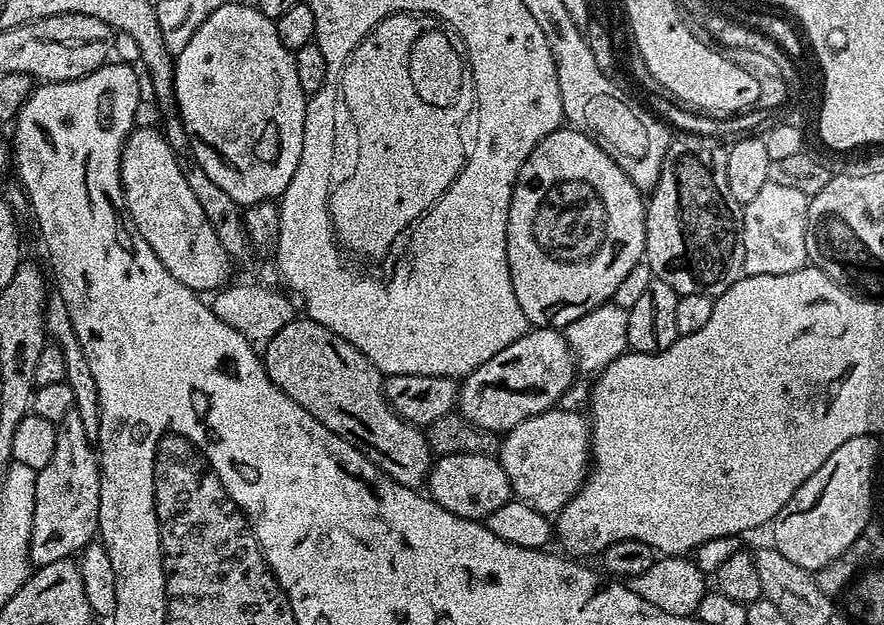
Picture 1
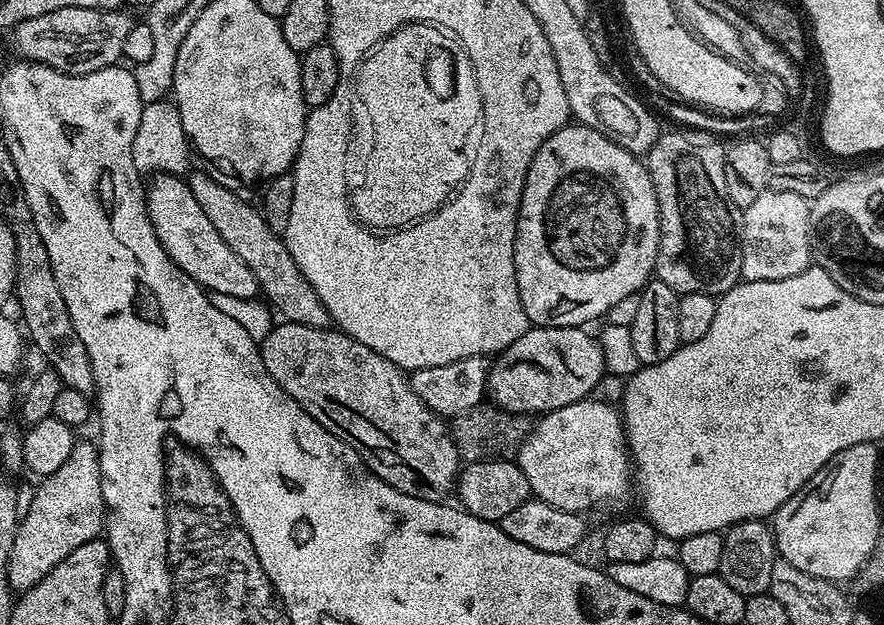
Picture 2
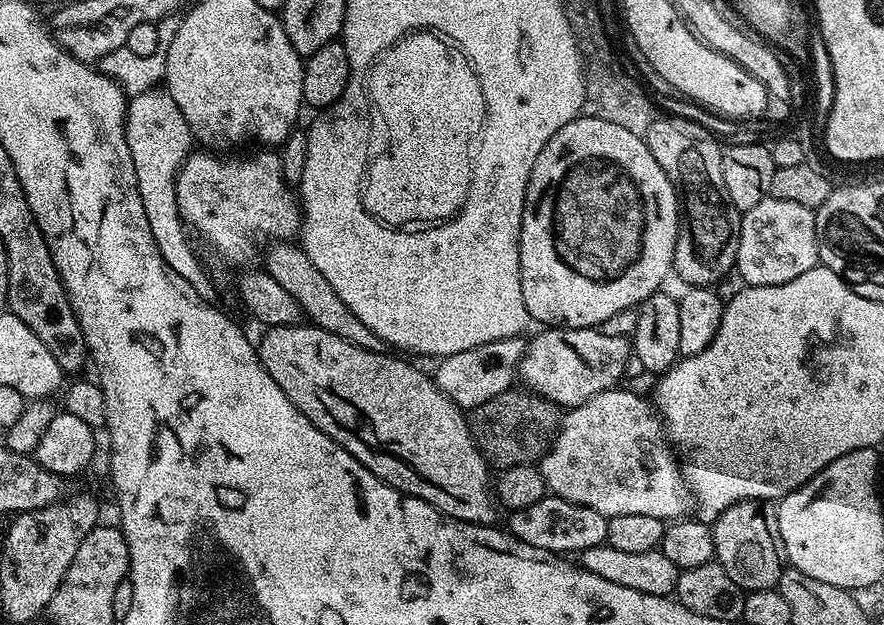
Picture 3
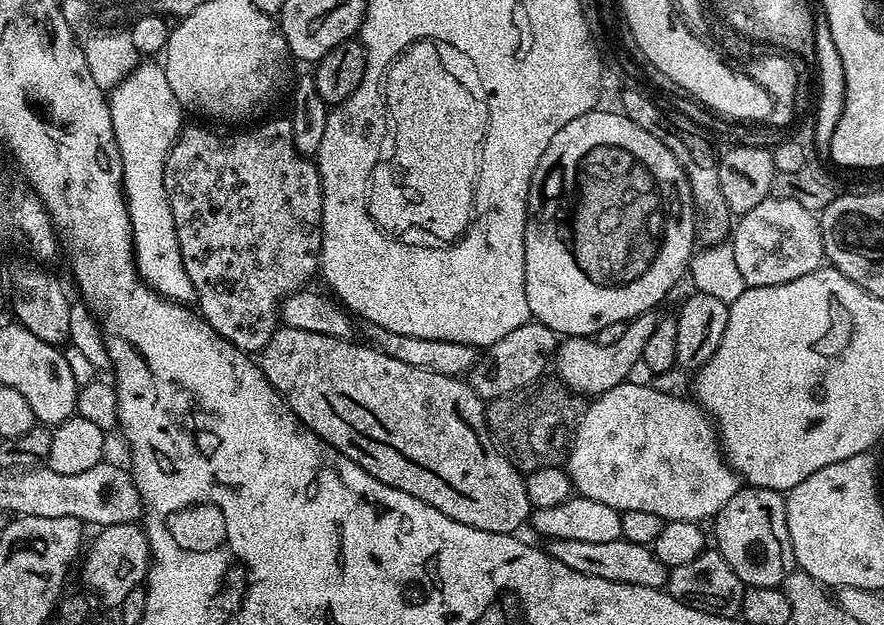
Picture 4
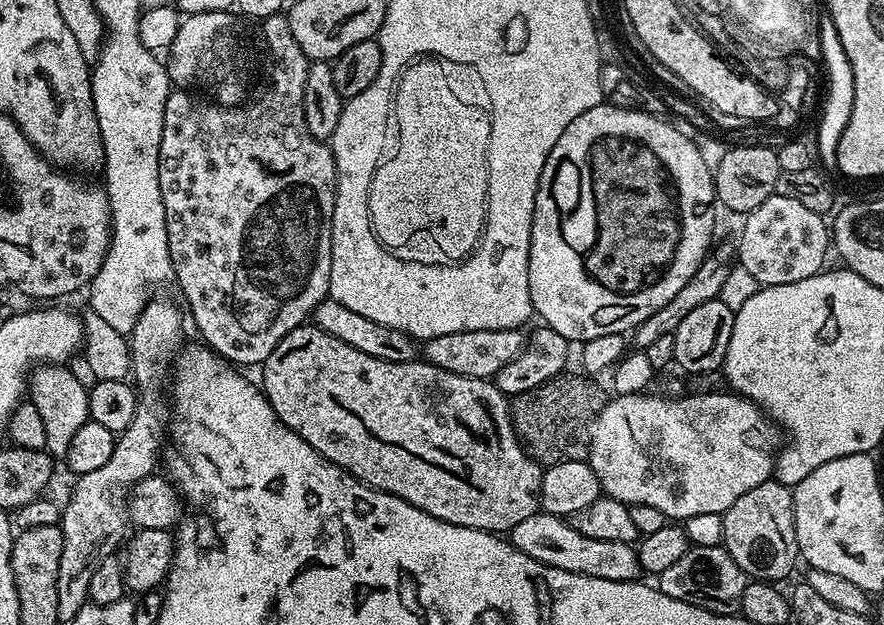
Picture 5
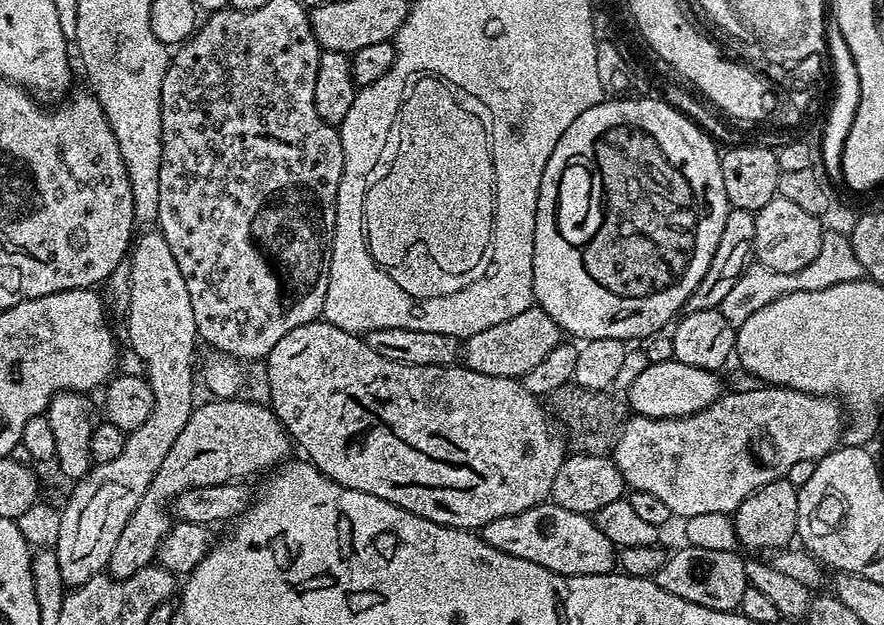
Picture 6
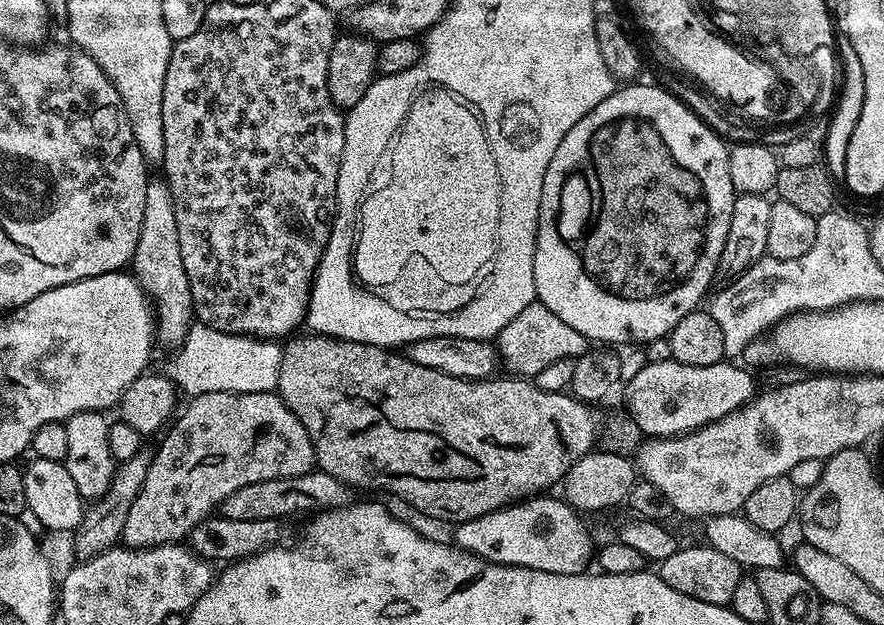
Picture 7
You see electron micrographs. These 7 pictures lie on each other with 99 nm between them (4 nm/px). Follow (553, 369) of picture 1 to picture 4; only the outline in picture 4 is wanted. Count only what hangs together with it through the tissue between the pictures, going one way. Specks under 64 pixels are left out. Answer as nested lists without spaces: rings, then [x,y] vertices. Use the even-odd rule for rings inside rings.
[[[655,311],[644,312],[636,319],[627,323],[628,329],[618,342],[600,344],[594,338],[583,336],[570,336],[559,341],[554,357],[555,375],[574,392],[579,392],[588,398],[602,395],[606,390],[627,381],[630,370],[639,360],[644,359],[646,342],[655,334],[661,317]]]

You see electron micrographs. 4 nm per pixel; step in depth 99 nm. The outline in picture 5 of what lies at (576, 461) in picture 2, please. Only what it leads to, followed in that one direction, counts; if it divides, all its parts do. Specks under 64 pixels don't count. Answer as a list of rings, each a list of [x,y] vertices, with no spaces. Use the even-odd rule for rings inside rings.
[[[731,390],[723,391],[696,392],[693,396],[680,394],[675,398],[669,398],[664,394],[661,394],[662,396],[650,396],[651,394],[613,395],[605,403],[603,410],[598,414],[595,426],[592,428],[592,448],[588,451],[587,459],[588,465],[594,470],[594,474],[598,474],[601,493],[627,505],[654,506],[657,510],[662,510],[662,514],[666,514],[669,521],[688,522],[684,520],[690,519],[691,516],[719,517],[728,507],[738,501],[742,494],[754,489],[754,486],[759,486],[767,480],[773,479],[774,457],[782,444],[781,433],[777,431],[773,421],[769,420],[767,415],[761,412],[760,407],[753,400],[748,400],[745,396],[737,396]]]

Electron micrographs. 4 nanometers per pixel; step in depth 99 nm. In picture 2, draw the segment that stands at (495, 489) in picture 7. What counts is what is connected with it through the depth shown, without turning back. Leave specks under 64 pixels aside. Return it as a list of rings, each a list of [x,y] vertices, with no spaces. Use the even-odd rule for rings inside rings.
[[[280,322],[272,327],[270,334],[266,334],[264,340],[259,341],[259,346],[260,357],[270,374],[270,378],[274,378],[274,382],[278,382],[278,386],[282,386],[282,390],[286,390],[286,394],[290,394],[290,398],[294,398],[294,402],[298,402],[298,406],[302,406],[302,410],[306,410],[306,414],[310,414],[310,418],[314,418],[322,427],[330,430],[330,434],[334,434],[334,438],[342,438],[342,442],[346,442],[346,446],[353,448],[360,455],[365,466],[378,478],[382,478],[382,482],[394,486],[394,490],[402,490],[402,494],[410,494],[414,498],[422,498],[435,504],[447,501],[448,495],[450,497],[453,495],[456,477],[460,475],[462,461],[452,441],[449,425],[446,423],[445,417],[430,410],[430,406],[426,406],[426,402],[422,402],[422,398],[418,398],[418,394],[414,394],[414,390],[408,385],[405,369],[398,367],[397,364],[386,358],[382,358],[382,354],[374,354],[374,350],[370,350],[370,346],[362,346],[362,342],[350,338],[345,332],[332,326],[315,328],[305,324]]]

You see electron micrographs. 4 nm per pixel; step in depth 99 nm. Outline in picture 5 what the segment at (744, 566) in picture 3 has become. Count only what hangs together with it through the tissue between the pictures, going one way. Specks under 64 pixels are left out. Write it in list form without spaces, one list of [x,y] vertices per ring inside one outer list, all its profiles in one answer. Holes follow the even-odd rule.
[[[776,479],[748,490],[721,515],[722,546],[751,579],[780,582],[798,565],[800,547],[791,487]]]

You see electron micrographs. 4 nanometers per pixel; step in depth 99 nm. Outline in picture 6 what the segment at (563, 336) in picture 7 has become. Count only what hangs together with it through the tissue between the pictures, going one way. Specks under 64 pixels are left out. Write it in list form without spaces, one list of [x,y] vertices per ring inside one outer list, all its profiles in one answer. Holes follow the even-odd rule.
[[[533,306],[522,310],[522,314],[514,314],[487,330],[478,330],[478,334],[467,337],[462,344],[462,364],[478,374],[514,380],[534,370],[534,366],[538,366],[538,362],[542,362],[542,358],[546,358],[546,354],[561,343],[562,333],[554,318],[550,318],[546,310]]]

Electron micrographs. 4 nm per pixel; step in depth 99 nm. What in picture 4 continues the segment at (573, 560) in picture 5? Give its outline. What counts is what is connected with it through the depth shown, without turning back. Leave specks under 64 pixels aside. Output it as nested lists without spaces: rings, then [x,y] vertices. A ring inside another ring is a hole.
[[[623,538],[614,542],[570,542],[569,540],[552,540],[546,551],[562,566],[578,570],[578,574],[590,574],[594,578],[606,578],[606,582],[618,582],[630,586],[647,588],[664,588],[668,582],[669,568],[658,559],[651,547],[635,544]]]

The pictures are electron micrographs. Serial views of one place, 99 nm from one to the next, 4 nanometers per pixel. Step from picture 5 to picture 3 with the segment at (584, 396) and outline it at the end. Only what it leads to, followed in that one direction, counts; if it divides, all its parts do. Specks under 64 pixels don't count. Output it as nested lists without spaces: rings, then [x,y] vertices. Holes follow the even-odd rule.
[[[509,390],[498,394],[498,398],[490,398],[490,402],[482,402],[482,406],[471,409],[468,416],[468,428],[472,432],[474,442],[480,447],[480,453],[489,465],[503,470],[536,464],[545,456],[556,431],[560,429],[562,409],[560,405],[550,402],[545,396],[538,396],[527,390]]]

